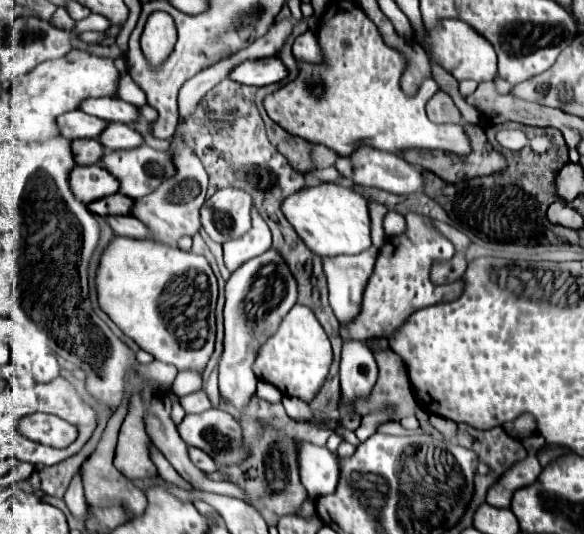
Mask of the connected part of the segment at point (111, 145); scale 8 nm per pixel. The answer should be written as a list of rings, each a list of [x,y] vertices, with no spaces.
[[[110,123],[104,133],[102,133],[102,139],[100,143],[110,149],[110,151],[126,151],[126,149],[136,149],[144,143],[142,135],[132,129],[130,125],[124,125],[124,123]]]

